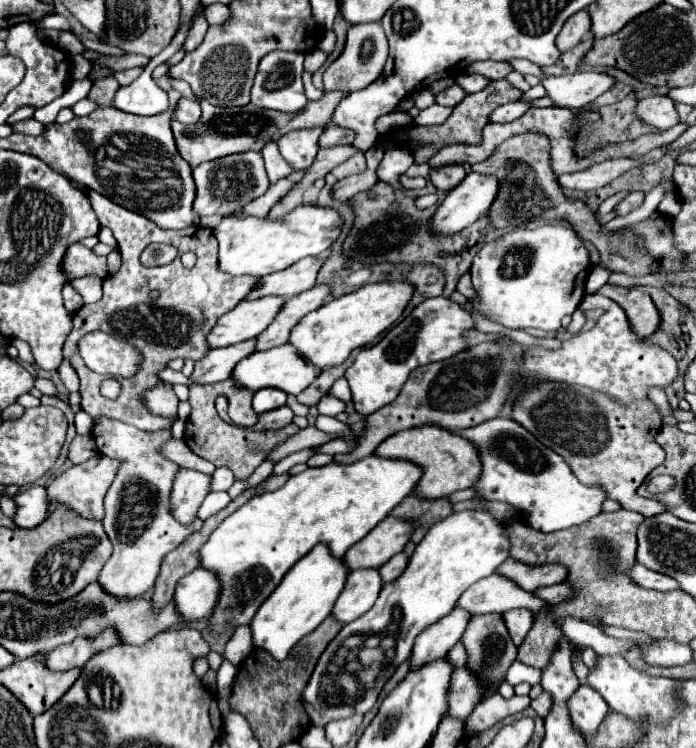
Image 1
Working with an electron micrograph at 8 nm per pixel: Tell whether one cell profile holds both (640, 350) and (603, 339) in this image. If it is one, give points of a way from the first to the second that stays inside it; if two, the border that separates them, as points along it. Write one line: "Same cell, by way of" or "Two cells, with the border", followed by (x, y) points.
Same cell, by way of (622, 344)

